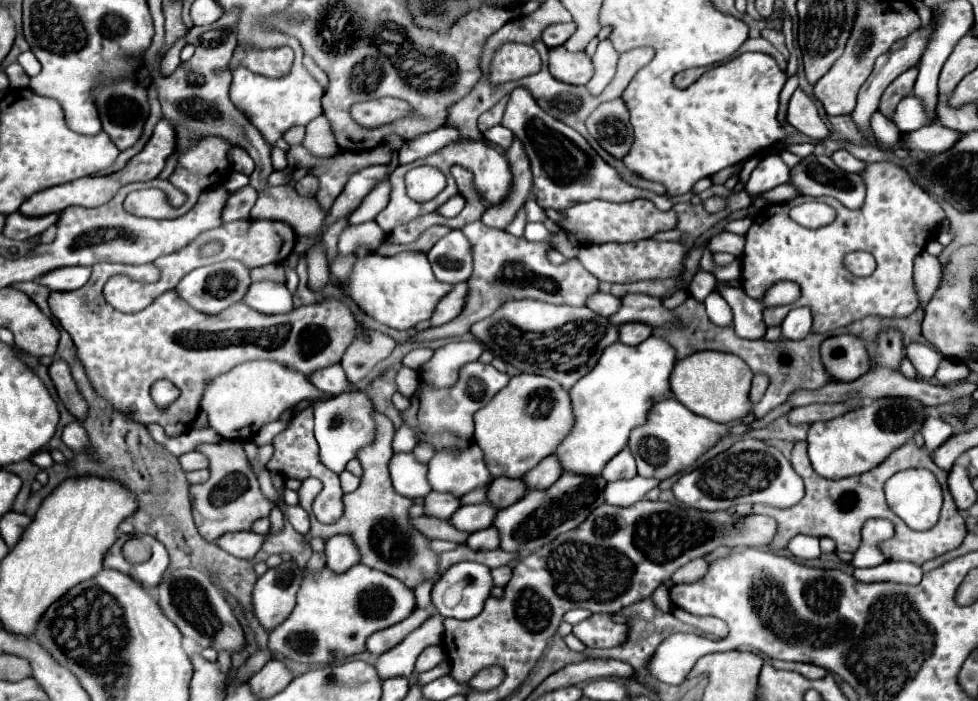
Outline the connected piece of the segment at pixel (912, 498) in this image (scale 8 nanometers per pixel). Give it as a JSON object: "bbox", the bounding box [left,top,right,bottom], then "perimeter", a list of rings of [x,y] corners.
{"bbox":[886,469,942,531],"perimeter":[[[906,469],[892,475],[886,481],[886,501],[888,507],[910,527],[916,531],[930,529],[940,515],[942,509],[942,489],[936,477],[928,469]]]}

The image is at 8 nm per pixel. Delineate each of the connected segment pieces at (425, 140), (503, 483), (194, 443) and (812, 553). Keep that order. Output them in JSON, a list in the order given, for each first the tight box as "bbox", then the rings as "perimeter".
[{"bbox":[398,125,460,165],"perimeter":[[[446,125],[446,127],[440,127],[436,131],[418,135],[416,139],[404,143],[404,147],[398,151],[398,161],[402,165],[402,163],[412,163],[416,159],[428,157],[456,139],[460,139],[460,131],[452,125]]]},{"bbox":[488,477,528,509],"perimeter":[[[498,477],[490,483],[488,489],[488,501],[500,509],[510,507],[512,503],[516,503],[518,499],[522,499],[526,495],[528,487],[524,483],[524,479],[508,479],[508,477]]]},{"bbox":[148,425,220,455],"perimeter":[[[148,425],[152,437],[156,443],[162,443],[172,455],[184,455],[188,451],[196,451],[198,445],[202,443],[218,443],[220,435],[216,435],[216,431],[212,431],[212,427],[206,429],[194,429],[190,433],[182,433],[178,437],[168,437],[164,435],[164,429],[160,425]]]},{"bbox":[788,535,820,559],"perimeter":[[[796,535],[790,539],[788,549],[792,551],[792,555],[800,557],[800,559],[816,559],[820,557],[820,545],[818,545],[818,537],[812,535]]]}]

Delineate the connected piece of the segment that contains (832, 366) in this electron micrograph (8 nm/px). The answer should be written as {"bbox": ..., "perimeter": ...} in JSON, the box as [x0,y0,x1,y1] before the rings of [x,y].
{"bbox":[822,333,870,381],"perimeter":[[[850,333],[828,337],[822,343],[822,363],[834,381],[854,381],[870,369],[866,343]]]}

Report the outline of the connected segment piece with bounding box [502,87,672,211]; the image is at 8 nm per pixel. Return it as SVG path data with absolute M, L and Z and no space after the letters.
M516 87L510 93L502 125L508 127L510 131L514 131L514 135L518 139L522 139L522 143L524 143L524 149L532 163L536 201L542 209L552 207L552 209L560 211L560 209L572 207L576 203L592 201L592 199L624 203L624 201L634 201L638 197L652 199L652 203L662 211L672 209L672 201L668 195L658 195L658 193L644 191L644 189L638 189L638 187L626 183L620 177L620 173L614 167L610 167L588 145L588 141L578 131L574 131L566 123L554 119L546 111L542 111L526 87Z

